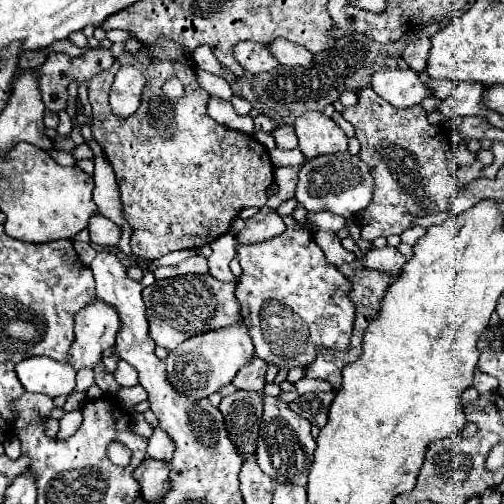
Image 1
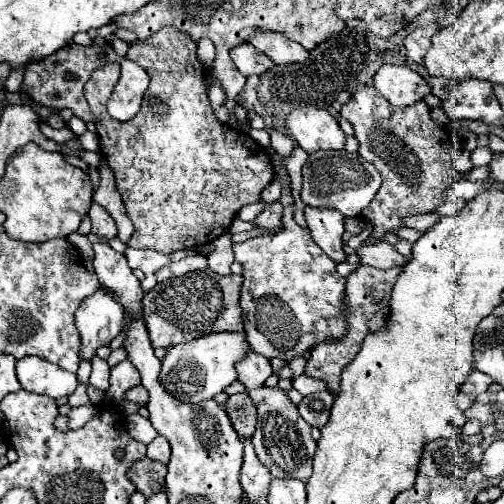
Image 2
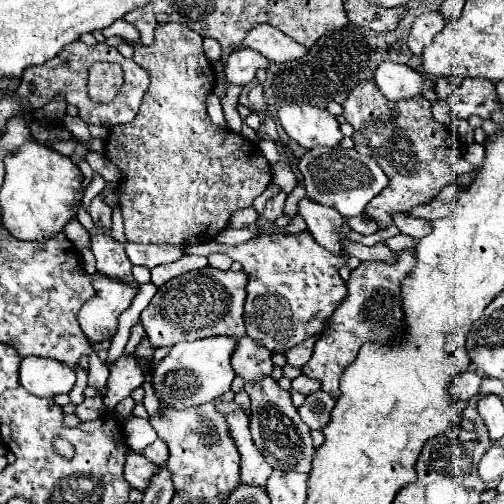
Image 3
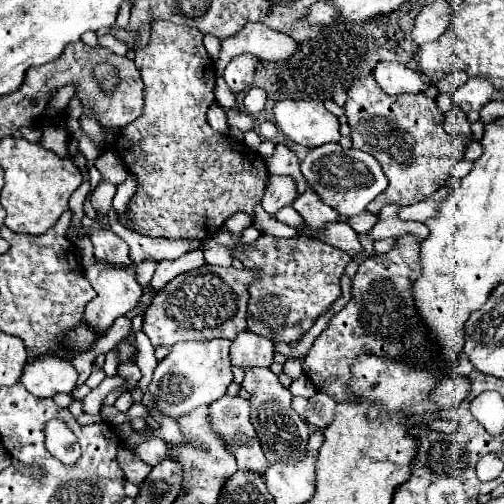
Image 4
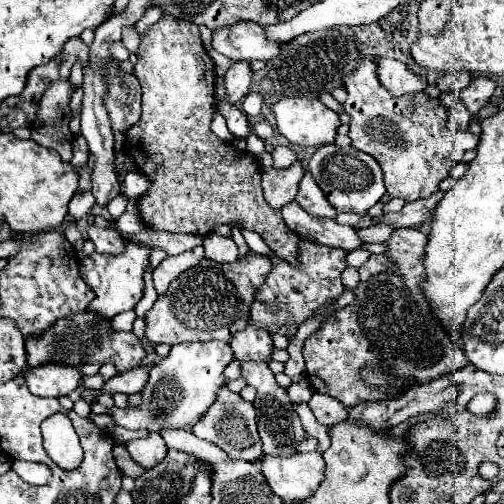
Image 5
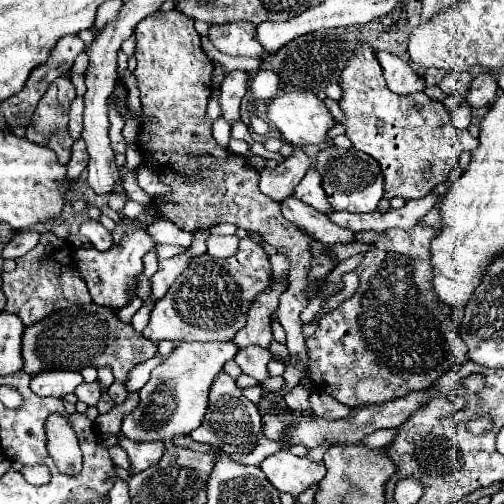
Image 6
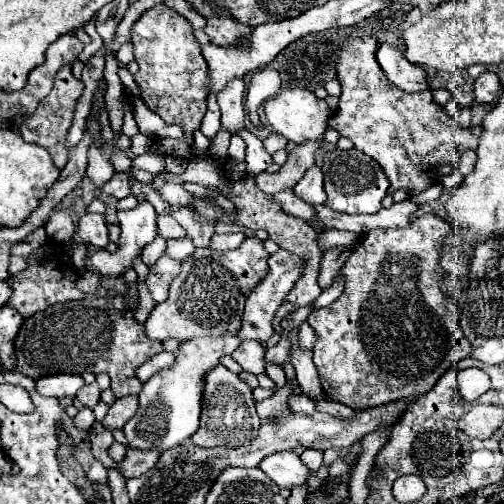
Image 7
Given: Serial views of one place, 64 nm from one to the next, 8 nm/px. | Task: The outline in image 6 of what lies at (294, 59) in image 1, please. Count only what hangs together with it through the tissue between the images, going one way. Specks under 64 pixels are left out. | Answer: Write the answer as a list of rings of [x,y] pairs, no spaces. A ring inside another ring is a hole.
[[[244,22],[212,24],[208,38],[216,50],[230,56],[252,56],[260,58],[260,44],[256,44],[256,26]]]

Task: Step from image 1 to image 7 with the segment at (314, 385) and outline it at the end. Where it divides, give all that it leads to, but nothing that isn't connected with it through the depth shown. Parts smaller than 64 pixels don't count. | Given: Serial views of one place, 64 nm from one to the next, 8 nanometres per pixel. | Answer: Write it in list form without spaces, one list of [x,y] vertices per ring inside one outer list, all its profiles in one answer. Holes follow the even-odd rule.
[[[296,394],[292,400],[290,400],[290,410],[292,412],[298,412],[298,414],[306,414],[306,416],[312,416],[312,412],[316,414],[318,408],[316,408],[316,402],[312,398],[306,398],[302,394]]]

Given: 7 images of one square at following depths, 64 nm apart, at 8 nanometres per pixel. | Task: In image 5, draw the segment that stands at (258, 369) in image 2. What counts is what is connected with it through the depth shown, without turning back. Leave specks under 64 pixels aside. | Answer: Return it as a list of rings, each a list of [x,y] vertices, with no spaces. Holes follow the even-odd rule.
[[[246,326],[244,330],[236,332],[236,336],[232,336],[230,342],[232,350],[234,350],[234,358],[236,360],[270,360],[270,352],[272,352],[272,336],[268,334],[268,330],[258,328],[258,326]]]

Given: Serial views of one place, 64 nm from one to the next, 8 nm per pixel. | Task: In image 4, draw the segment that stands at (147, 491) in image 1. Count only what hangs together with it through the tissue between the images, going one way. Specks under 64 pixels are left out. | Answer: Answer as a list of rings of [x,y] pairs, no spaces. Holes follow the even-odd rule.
[[[120,446],[120,448],[118,448],[118,464],[120,464],[120,468],[124,470],[126,480],[130,480],[130,482],[134,482],[134,484],[140,484],[140,482],[148,476],[148,472],[152,470],[148,464],[144,464],[142,460],[138,460],[138,458],[132,454],[132,450],[126,448],[126,446]]]

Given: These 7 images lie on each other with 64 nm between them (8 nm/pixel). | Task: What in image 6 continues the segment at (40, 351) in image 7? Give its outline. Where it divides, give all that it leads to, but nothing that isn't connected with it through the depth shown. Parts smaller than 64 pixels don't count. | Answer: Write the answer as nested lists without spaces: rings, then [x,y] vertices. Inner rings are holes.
[[[94,302],[56,310],[48,314],[46,318],[38,320],[36,324],[28,326],[22,334],[22,360],[24,360],[22,370],[24,372],[28,372],[30,376],[36,376],[48,370],[80,372],[88,366],[94,366],[94,368],[110,366],[114,374],[114,384],[108,388],[108,394],[114,402],[124,402],[128,396],[128,390],[126,390],[128,372],[136,364],[156,356],[156,352],[158,352],[158,344],[144,338],[140,332],[136,332],[130,322],[122,322],[118,318],[116,308],[98,306]]]

